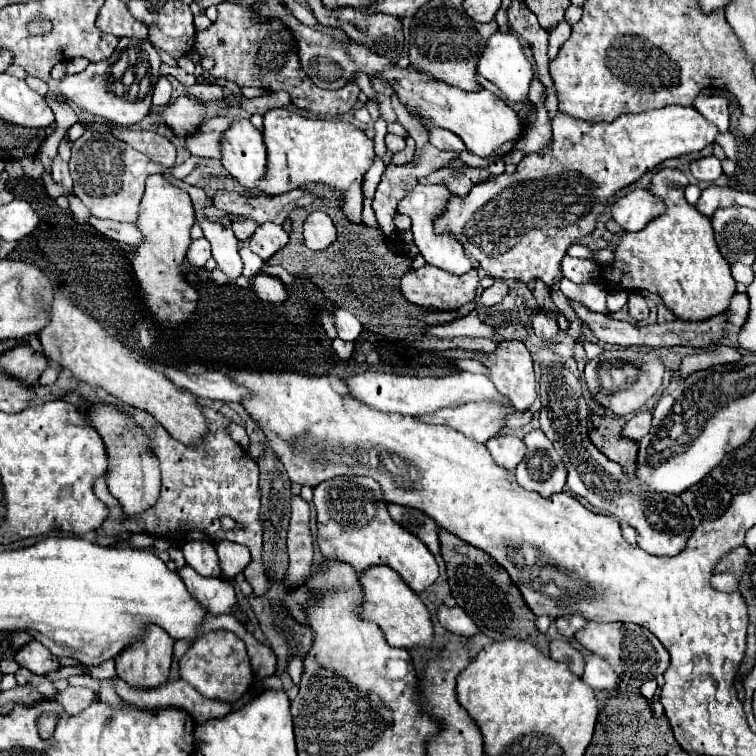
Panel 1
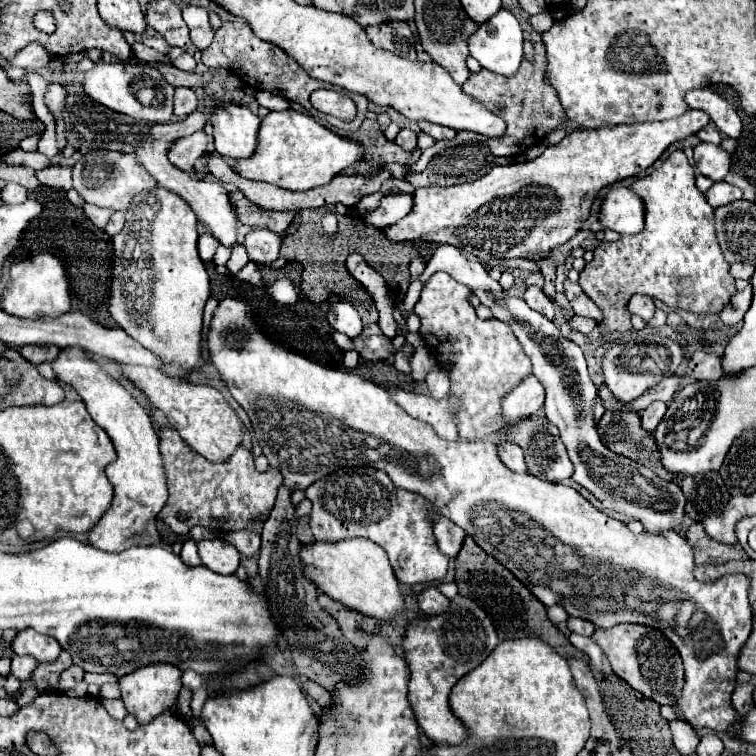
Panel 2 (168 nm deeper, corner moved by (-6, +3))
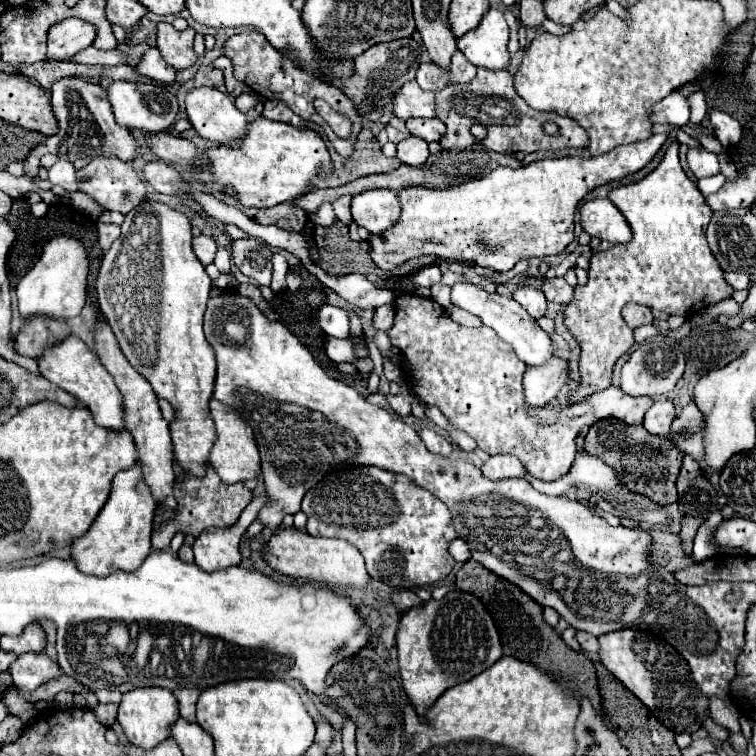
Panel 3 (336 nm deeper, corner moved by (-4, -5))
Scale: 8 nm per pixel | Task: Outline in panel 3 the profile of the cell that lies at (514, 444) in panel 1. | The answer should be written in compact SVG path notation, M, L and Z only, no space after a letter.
M491 456L483 466L483 474L491 480L503 478L525 478L527 470L515 456Z

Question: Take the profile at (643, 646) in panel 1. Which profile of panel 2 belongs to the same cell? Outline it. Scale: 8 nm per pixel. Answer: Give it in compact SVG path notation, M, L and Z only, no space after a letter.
M617 624L609 630L597 628L591 638L609 658L613 672L621 676L629 686L633 686L643 696L655 700L661 706L677 704L677 698L681 696L685 684L683 662L673 642L667 640L661 630L641 624Z

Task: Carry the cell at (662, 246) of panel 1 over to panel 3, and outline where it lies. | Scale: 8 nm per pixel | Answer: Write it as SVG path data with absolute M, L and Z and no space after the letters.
M673 142L667 148L663 162L643 180L627 186L613 188L609 192L613 204L623 212L625 220L633 230L633 240L629 244L615 244L605 252L597 252L591 258L589 268L589 282L585 286L575 286L575 298L565 308L565 324L575 336L581 346L581 386L571 392L571 402L581 402L585 396L593 392L601 392L603 388L611 386L611 372L619 356L623 356L635 344L633 329L631 329L621 316L621 310L629 302L639 302L655 310L663 310L667 314L677 316L691 316L711 304L731 298L733 288L725 282L723 270L719 268L715 256L711 256L707 244L707 224L711 220L711 208L707 206L703 194L699 192L697 184L687 178L679 162L679 144Z

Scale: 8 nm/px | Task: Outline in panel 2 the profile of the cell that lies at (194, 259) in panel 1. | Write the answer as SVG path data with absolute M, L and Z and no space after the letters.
M201 234L199 236L199 256L201 256L201 260L203 262L213 260L213 254L215 254L217 246L219 246L219 242L211 234Z

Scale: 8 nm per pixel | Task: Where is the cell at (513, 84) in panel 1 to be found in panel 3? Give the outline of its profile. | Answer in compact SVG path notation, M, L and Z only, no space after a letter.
M491 8L481 20L479 28L467 32L459 38L459 50L477 68L487 68L491 72L509 68L511 54L507 50L509 28L503 12Z

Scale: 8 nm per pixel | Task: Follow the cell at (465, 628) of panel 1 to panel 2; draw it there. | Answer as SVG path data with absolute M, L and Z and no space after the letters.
M429 586L417 596L417 604L425 614L441 614L449 606L449 600L437 588Z

